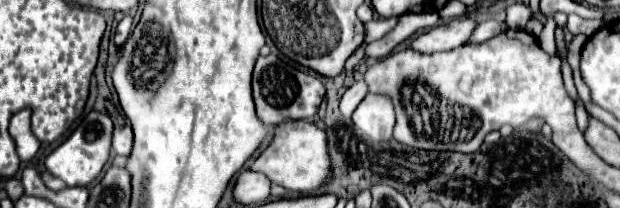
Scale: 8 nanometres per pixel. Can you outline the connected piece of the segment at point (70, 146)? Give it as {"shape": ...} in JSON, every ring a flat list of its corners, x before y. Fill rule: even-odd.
{"shape":[[90,112,82,120,82,124,72,132,72,136,46,158,46,162,44,162,46,170,50,174,62,178,68,186,86,186,102,172,102,168,110,156,110,144,112,144,112,120,106,114],[92,136,100,136,100,142,92,140]]}

